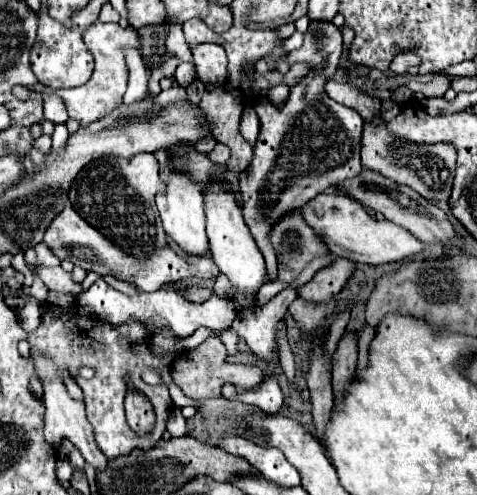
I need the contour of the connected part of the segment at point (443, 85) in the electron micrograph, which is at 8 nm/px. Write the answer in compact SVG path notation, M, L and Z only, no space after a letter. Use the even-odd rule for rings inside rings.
M437 75L436 78L428 83L419 83L411 77L411 80L407 82L407 86L413 93L421 92L427 98L443 97L450 88L451 80L452 78L448 78L446 75Z

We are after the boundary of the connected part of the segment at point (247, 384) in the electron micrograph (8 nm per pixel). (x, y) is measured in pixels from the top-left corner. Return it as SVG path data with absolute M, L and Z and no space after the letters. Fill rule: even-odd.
M209 337L205 339L199 347L191 349L191 351L183 351L177 361L171 365L171 377L173 381L181 387L181 391L191 397L191 399L211 399L211 397L219 397L219 389L225 385L225 383L231 383L235 387L241 387L241 389L255 389L261 385L261 381L267 379L267 373L255 365L233 365L233 363L227 363L225 361L225 355L227 355L227 349L225 345L215 339L215 337Z

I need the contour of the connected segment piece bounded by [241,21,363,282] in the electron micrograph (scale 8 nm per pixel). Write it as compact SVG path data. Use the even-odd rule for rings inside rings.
M311 21L303 35L303 45L287 53L289 65L309 65L307 75L291 87L283 109L275 111L269 101L257 101L255 105L261 121L261 133L253 149L253 161L249 169L241 173L241 193L245 193L243 217L265 257L266 270L272 282L277 280L278 262L273 249L265 245L265 229L269 229L269 221L277 221L285 209L303 207L315 195L327 191L327 187L335 187L363 171L359 157L363 119L355 109L339 105L325 93L325 83L333 79L339 67L341 51L341 29L331 21Z

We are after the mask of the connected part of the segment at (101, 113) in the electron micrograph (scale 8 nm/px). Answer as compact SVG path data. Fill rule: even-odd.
M95 21L85 30L83 40L94 57L93 75L85 85L77 87L77 101L63 101L63 103L69 111L69 117L75 117L81 127L87 127L93 121L103 119L123 103L123 93L127 87L127 65L123 45L139 47L139 33L133 27L121 27L119 23Z

